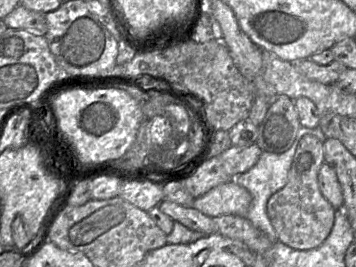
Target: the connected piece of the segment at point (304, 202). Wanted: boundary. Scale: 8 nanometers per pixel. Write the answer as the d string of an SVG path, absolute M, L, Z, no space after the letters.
M312 134L302 137L293 158L287 184L268 200L267 213L276 231L277 240L293 249L315 249L332 230L336 209L322 195L318 186L318 173L324 162L323 141Z

